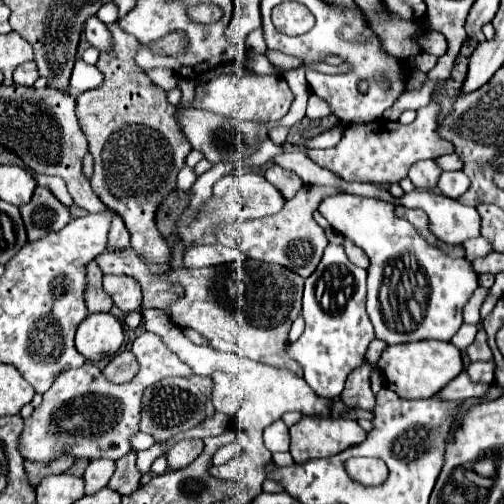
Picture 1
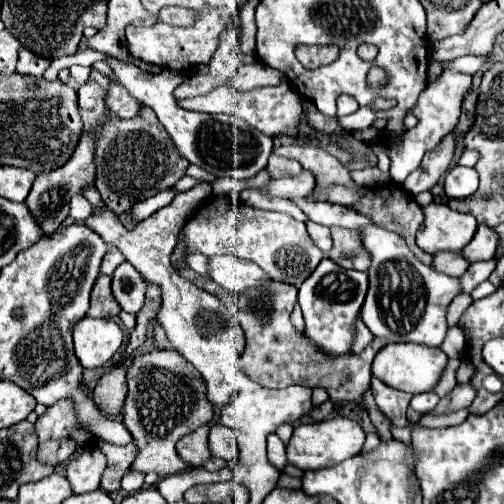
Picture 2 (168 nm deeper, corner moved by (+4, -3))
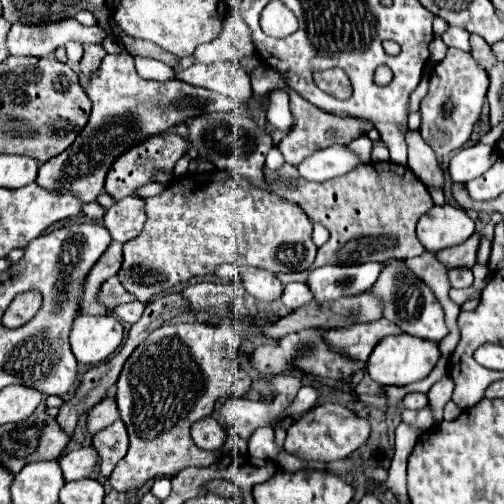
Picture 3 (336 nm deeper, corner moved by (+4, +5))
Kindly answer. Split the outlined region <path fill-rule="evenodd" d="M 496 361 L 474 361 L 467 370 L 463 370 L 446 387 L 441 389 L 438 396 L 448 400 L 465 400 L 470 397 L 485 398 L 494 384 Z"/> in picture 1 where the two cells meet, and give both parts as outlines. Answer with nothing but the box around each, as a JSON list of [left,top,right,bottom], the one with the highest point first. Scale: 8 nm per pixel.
[[466,358,496,385],[438,370,492,400]]

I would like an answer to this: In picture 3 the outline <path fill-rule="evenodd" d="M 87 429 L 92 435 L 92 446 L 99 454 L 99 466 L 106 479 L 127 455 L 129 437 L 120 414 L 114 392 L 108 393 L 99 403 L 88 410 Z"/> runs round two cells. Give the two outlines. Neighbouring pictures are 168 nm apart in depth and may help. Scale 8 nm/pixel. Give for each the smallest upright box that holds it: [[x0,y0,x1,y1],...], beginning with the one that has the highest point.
[[86,392,120,435],[92,419,129,479]]

